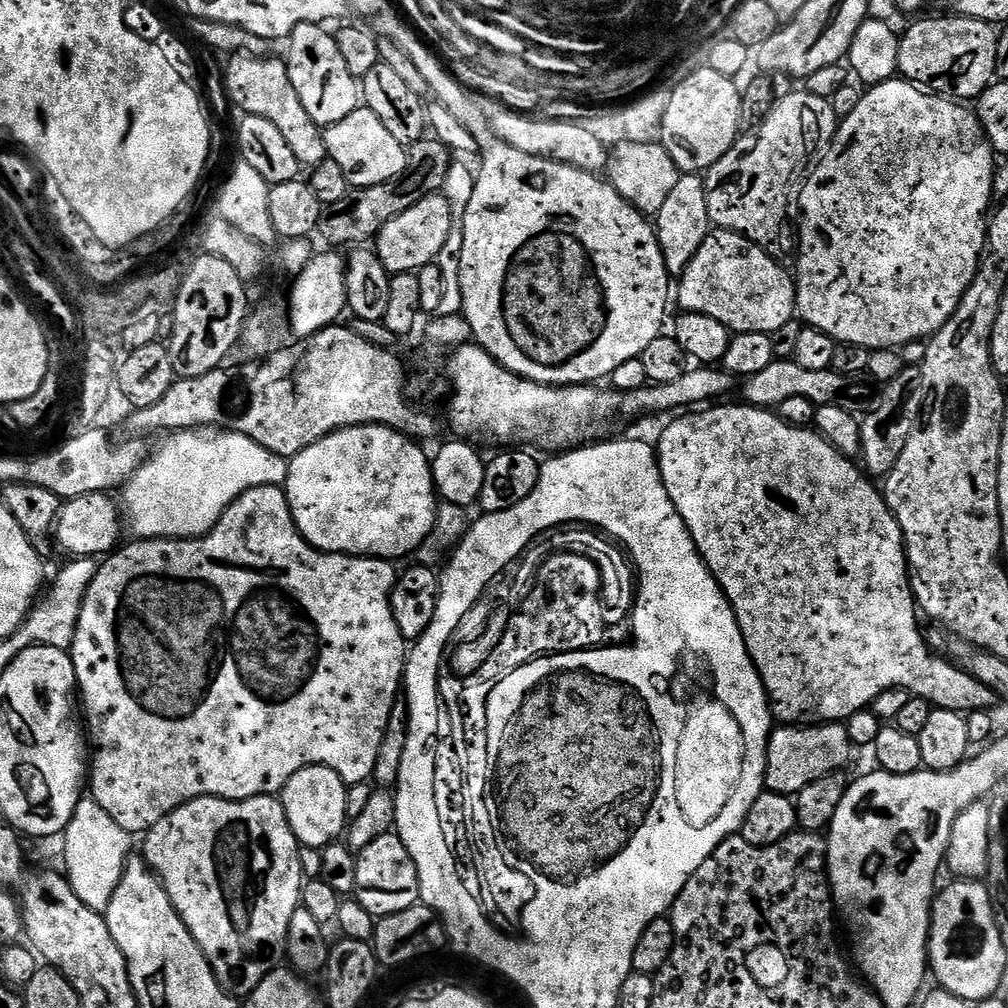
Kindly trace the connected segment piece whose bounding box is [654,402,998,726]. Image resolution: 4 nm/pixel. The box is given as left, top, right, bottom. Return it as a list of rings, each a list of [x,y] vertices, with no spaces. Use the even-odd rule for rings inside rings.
[[[747,402],[739,403],[728,404],[725,408],[708,406],[703,410],[692,410],[687,414],[677,415],[672,418],[677,420],[672,420],[665,426],[660,441],[655,441],[654,447],[662,482],[666,486],[666,494],[670,494],[670,502],[674,502],[682,522],[686,522],[704,564],[711,570],[712,577],[724,591],[724,597],[730,602],[738,618],[746,650],[762,678],[764,689],[768,692],[773,717],[784,726],[847,722],[852,715],[858,714],[874,703],[878,694],[886,694],[886,690],[895,688],[907,688],[913,696],[922,698],[937,708],[965,714],[989,711],[993,707],[991,704],[997,703],[997,696],[985,684],[975,680],[971,674],[960,671],[951,659],[933,651],[926,643],[925,633],[923,631],[920,633],[921,617],[918,615],[916,595],[912,593],[912,583],[908,577],[908,555],[904,552],[904,535],[894,514],[884,501],[883,491],[877,485],[875,488],[871,484],[873,481],[861,471],[855,459],[842,455],[835,446],[811,427],[796,427],[788,424],[775,411],[753,408]]]

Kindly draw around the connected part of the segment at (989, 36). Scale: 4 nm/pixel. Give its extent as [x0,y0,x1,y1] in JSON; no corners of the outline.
[898,14,998,102]

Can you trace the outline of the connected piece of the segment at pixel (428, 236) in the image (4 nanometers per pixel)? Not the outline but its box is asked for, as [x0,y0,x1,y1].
[374,195,454,274]

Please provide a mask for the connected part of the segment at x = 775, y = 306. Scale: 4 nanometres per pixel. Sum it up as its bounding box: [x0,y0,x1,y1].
[674,230,797,334]

